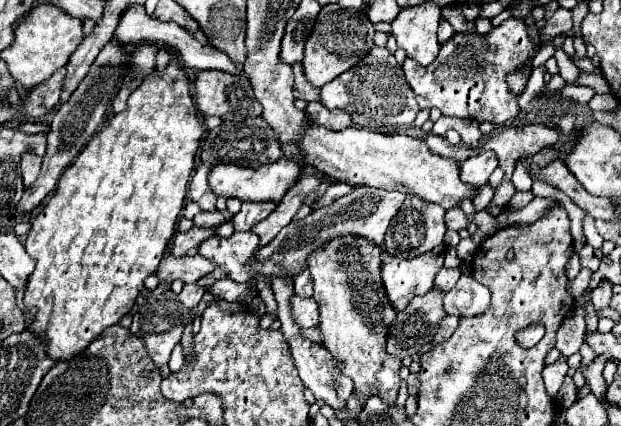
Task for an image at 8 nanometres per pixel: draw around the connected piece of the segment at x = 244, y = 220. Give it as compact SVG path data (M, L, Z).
M242 202L242 208L240 212L236 212L230 222L234 226L236 232L244 232L244 230L250 230L252 226L256 226L260 220L264 220L270 212L274 210L274 204L260 204L260 202Z

